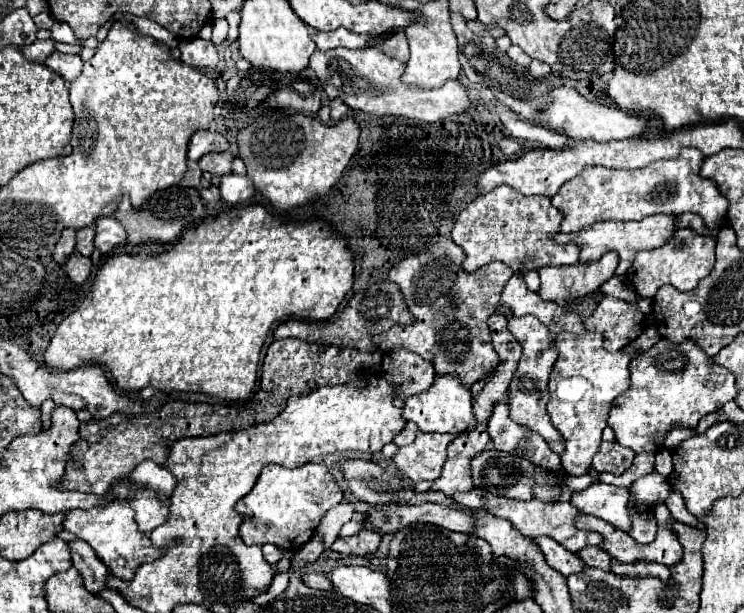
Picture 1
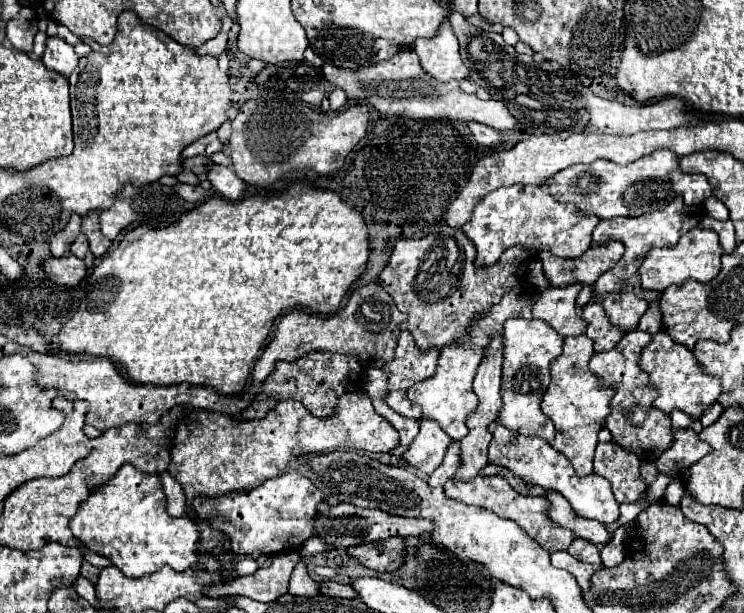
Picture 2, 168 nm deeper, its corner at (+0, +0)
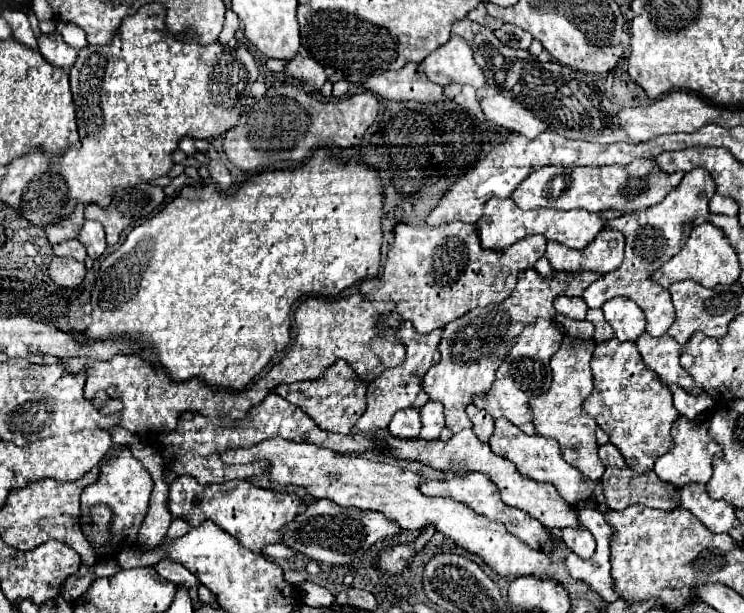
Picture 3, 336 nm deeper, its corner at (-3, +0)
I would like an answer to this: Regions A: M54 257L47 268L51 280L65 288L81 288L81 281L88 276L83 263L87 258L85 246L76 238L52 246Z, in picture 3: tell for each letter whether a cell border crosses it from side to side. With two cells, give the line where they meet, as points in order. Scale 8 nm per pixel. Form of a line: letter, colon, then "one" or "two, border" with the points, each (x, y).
A: two, border (54, 256), (71, 256), (82, 262)

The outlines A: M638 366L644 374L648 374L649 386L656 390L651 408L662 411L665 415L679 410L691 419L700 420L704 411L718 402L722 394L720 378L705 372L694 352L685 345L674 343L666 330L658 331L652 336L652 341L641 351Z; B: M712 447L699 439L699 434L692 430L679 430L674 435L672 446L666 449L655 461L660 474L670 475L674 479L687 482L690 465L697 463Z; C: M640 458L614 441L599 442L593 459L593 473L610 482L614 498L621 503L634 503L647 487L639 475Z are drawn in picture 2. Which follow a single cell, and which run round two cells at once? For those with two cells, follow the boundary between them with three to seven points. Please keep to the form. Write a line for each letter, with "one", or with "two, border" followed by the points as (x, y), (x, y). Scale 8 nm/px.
A: one
B: one
C: one

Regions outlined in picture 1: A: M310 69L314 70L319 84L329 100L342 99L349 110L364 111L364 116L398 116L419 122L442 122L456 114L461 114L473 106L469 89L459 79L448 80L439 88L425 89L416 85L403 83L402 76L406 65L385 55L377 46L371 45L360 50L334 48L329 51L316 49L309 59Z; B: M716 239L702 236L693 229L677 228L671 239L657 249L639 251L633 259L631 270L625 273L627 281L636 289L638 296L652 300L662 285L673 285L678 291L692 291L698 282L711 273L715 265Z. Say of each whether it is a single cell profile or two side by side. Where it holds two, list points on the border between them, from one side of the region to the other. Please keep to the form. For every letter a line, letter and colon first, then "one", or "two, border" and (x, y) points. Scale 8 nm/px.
A: one
B: one

